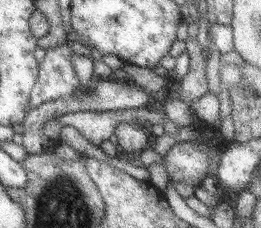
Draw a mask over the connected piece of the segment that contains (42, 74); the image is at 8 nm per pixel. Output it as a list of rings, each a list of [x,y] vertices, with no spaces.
[[[61,42],[46,52],[45,59],[40,63],[38,81],[31,90],[27,113],[31,107],[81,93],[81,83],[69,61],[73,51],[67,42]]]

